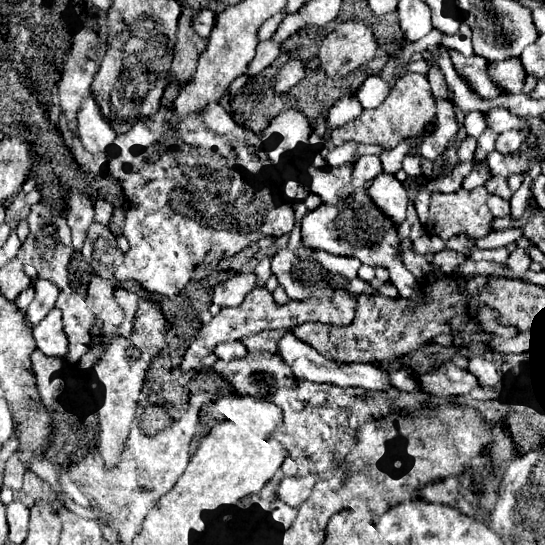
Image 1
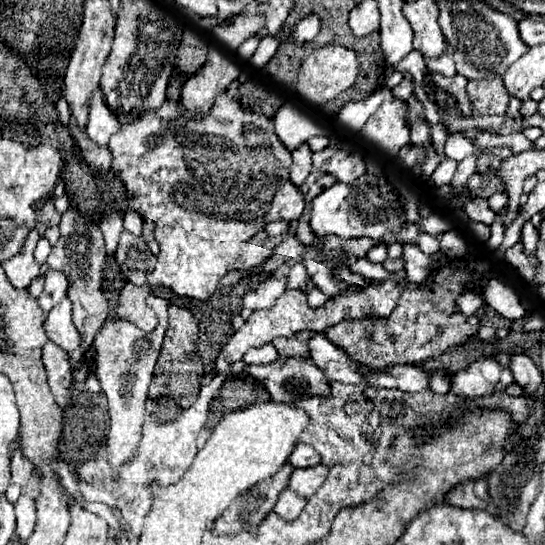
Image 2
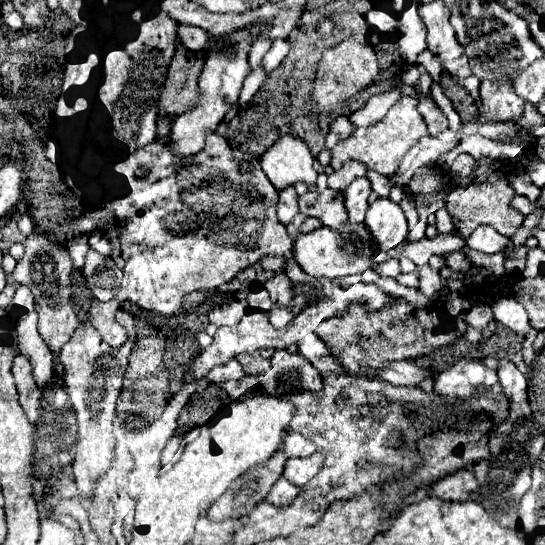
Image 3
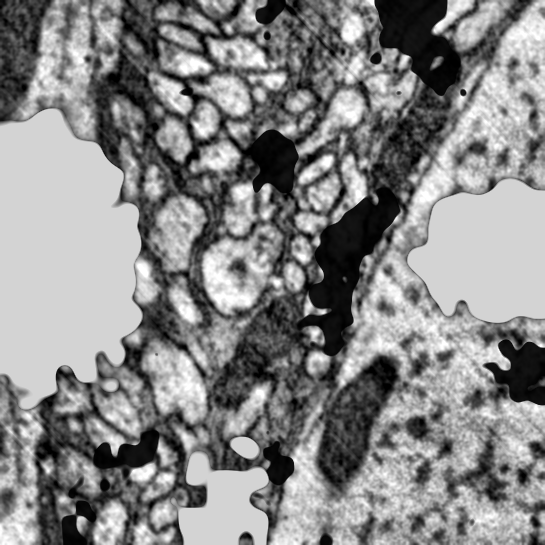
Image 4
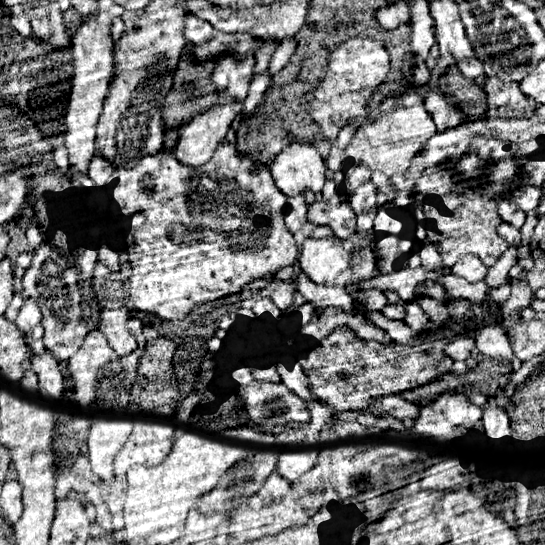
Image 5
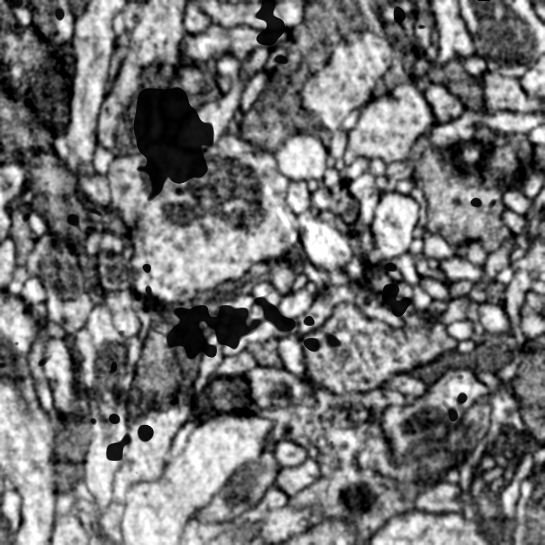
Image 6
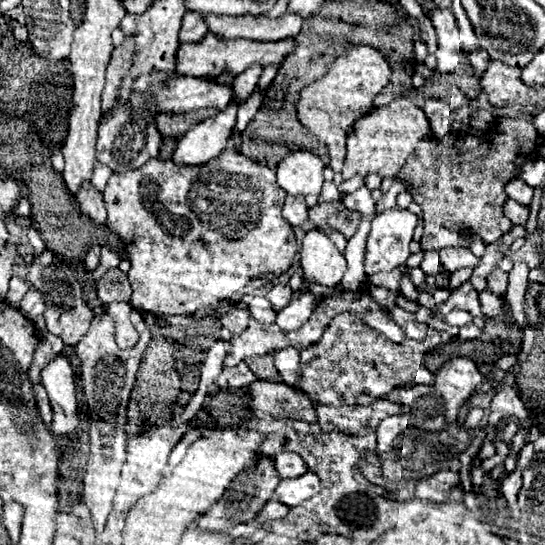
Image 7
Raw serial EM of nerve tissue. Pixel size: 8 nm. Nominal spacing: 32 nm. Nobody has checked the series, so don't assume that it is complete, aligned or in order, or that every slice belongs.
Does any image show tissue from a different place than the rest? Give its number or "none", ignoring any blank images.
4

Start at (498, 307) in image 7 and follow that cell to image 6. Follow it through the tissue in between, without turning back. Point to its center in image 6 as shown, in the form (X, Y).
(495, 319)

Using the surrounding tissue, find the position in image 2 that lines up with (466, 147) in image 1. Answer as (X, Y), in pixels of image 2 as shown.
(446, 171)

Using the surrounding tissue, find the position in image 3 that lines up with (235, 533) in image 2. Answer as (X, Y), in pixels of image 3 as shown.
(228, 523)

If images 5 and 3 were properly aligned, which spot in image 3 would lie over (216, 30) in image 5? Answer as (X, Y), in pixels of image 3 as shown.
(205, 34)

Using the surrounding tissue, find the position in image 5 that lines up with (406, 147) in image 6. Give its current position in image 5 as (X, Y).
(404, 159)

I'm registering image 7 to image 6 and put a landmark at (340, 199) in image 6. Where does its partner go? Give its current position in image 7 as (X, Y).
(339, 211)

